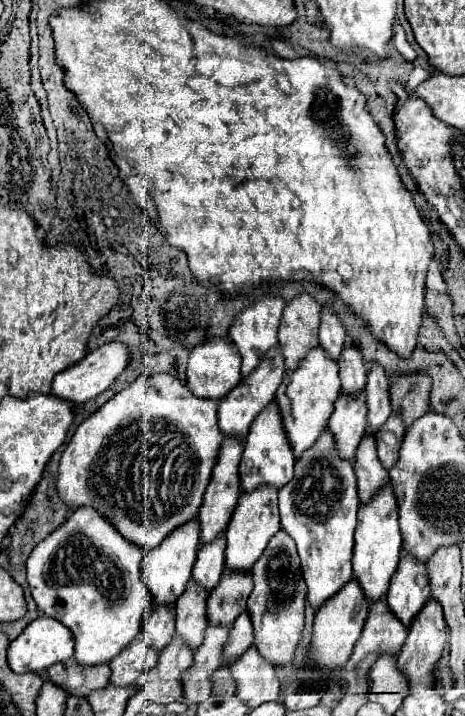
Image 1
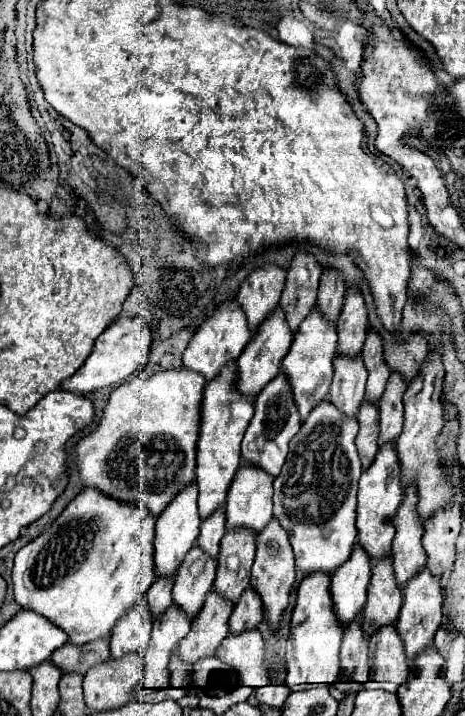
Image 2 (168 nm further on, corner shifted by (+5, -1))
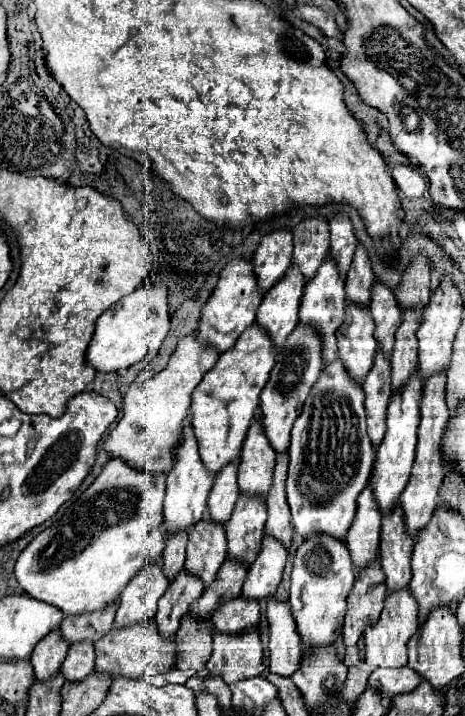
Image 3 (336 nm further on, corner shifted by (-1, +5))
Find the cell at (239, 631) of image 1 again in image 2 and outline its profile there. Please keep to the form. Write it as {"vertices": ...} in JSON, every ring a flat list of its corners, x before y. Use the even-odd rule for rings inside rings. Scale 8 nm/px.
{"vertices":[[247,589,245,595,241,595,239,603,233,607,231,619,229,619,229,633,231,635,239,635,251,629,257,629,257,625,261,623,263,617,263,605,261,599]]}

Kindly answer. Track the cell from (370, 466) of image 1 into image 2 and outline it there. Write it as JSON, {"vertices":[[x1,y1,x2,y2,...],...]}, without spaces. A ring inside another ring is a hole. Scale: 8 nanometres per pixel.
{"vertices":[[363,401,361,409,359,409,359,415,357,415,357,421,359,421,359,433,357,433,355,445,357,445,359,457,361,457,363,469,369,469,377,451,379,451,379,445,377,445,379,411,377,411,377,407]]}

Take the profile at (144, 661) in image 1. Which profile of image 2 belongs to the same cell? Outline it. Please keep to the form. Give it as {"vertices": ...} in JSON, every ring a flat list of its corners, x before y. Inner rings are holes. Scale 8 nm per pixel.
{"vertices":[[139,599,139,603,117,621,111,635,111,657,121,659,129,653,145,653,145,647,151,639,153,617,149,613,147,599]]}

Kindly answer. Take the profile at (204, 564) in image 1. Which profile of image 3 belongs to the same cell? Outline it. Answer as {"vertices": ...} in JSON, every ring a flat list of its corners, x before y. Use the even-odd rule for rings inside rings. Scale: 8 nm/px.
{"vertices":[[231,463,227,469,223,469,223,473,215,475,215,483,213,483,209,499,207,499,207,507,209,507,213,521,225,523,225,521,229,521,229,517,233,513,233,507,239,497,235,469,237,469,237,465]]}

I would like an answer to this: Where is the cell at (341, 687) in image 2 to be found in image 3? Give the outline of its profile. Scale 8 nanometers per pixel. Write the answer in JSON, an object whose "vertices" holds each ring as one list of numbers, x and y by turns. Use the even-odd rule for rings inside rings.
{"vertices":[[379,557,359,571,357,581,347,597,347,617,343,625,343,639,347,645,345,665,359,665,357,641,365,627,375,621,383,609,387,587,383,585,383,569,379,569]]}

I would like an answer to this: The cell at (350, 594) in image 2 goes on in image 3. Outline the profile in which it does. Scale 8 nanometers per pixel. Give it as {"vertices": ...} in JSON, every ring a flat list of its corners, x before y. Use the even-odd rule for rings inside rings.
{"vertices":[[367,485,363,495,359,495,357,515,345,537,351,559,359,569,369,565,379,553,381,519,383,517,379,517,379,511,375,509,375,497,371,497,371,485]]}

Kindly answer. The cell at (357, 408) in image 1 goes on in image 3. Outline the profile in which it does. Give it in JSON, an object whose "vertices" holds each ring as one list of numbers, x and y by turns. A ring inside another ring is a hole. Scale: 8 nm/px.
{"vertices":[[347,305,345,321,335,337,339,357,355,381,363,381,373,365,373,357,377,353,373,333,375,321,371,321,371,309,355,309,355,305]]}

